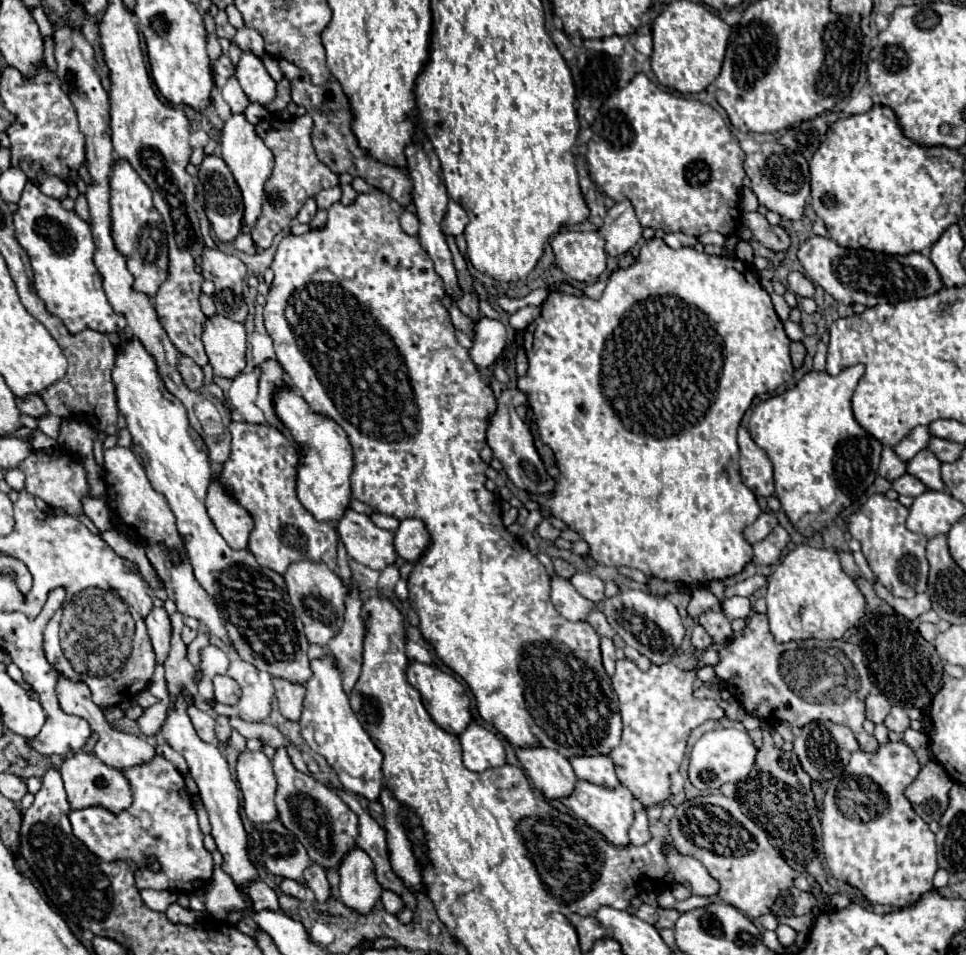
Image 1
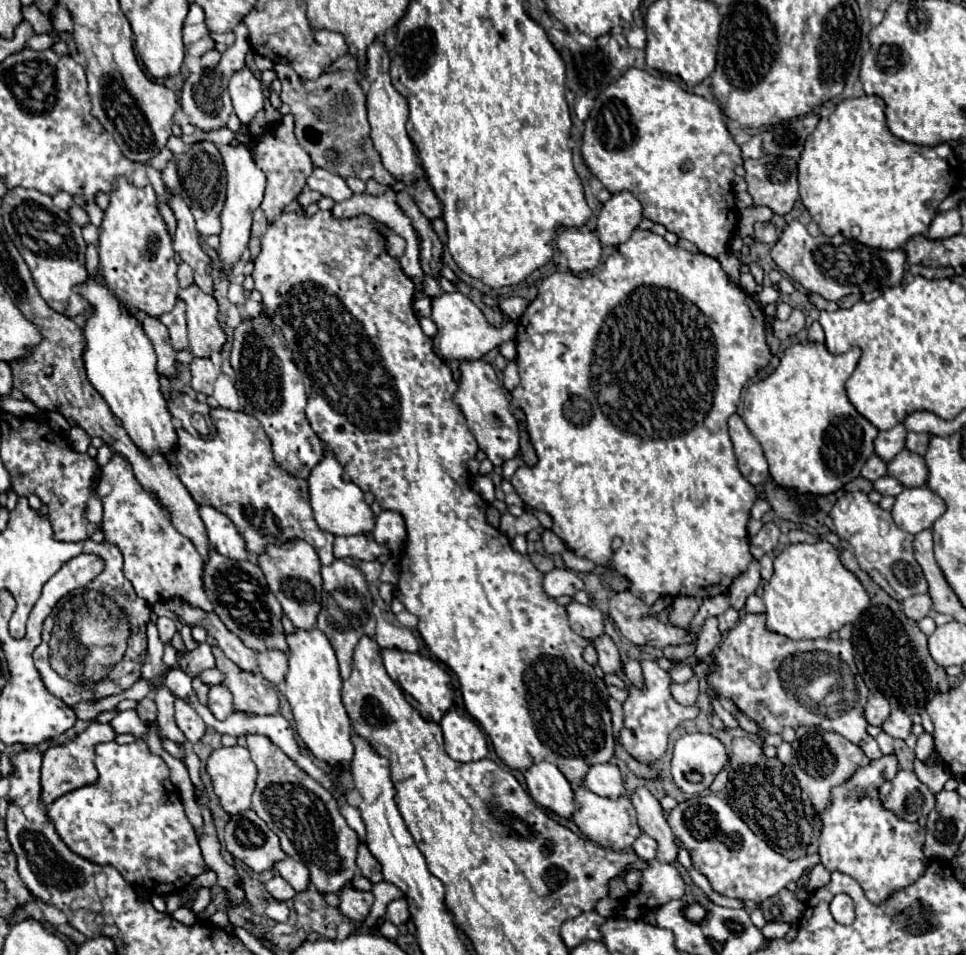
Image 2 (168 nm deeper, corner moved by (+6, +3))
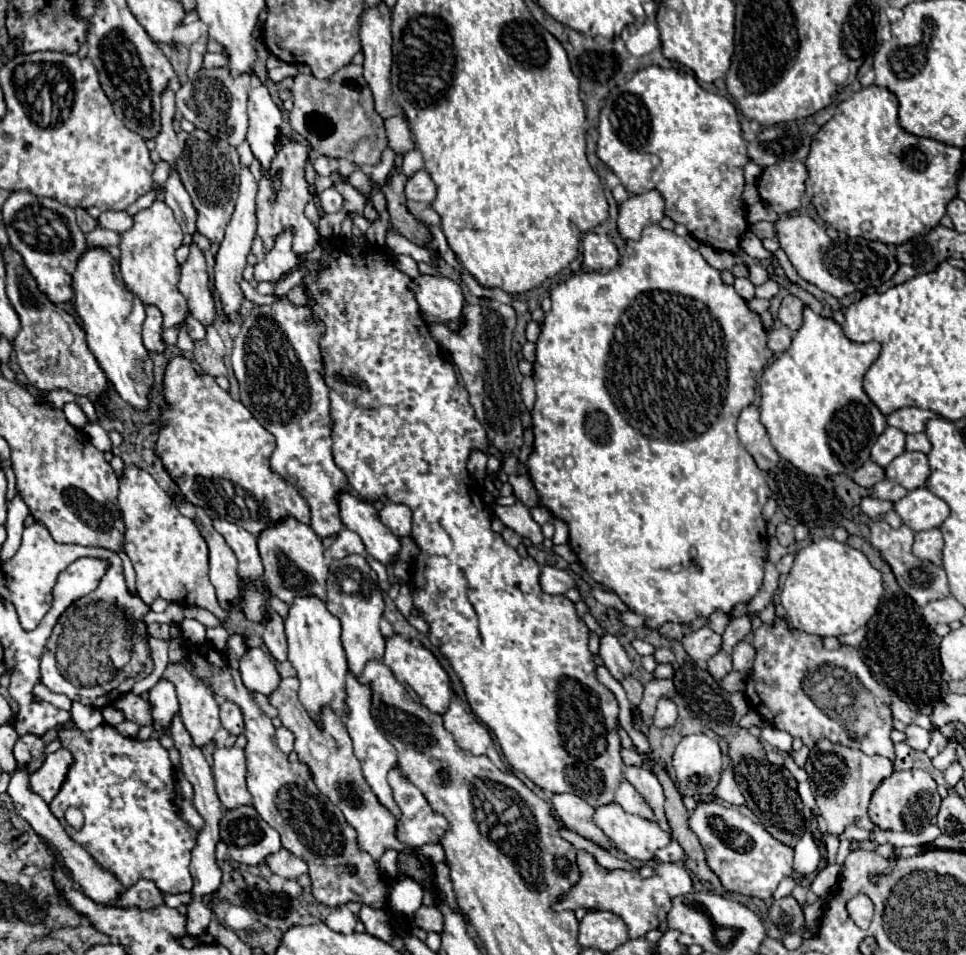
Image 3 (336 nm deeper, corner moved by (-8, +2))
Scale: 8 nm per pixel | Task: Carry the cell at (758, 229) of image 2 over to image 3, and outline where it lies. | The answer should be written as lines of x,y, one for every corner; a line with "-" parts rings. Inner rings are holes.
758,222
754,226
750,226
750,230
758,236
758,238
774,238
776,236
776,226
772,222

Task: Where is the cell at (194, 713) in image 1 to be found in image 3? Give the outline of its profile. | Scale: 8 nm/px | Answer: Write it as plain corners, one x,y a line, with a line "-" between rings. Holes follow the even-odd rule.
168,664
162,678
174,682
176,686
180,716
186,730
192,734
194,744
202,748
212,742
216,730
220,728
220,716
218,704
208,686
200,682
186,664

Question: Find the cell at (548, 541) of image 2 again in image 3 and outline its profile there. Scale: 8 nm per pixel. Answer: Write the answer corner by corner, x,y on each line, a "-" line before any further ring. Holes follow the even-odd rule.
554,518
554,526
556,526
556,534
554,534
554,544
558,546
558,544
568,544
568,526
562,522
562,520
558,520
558,518

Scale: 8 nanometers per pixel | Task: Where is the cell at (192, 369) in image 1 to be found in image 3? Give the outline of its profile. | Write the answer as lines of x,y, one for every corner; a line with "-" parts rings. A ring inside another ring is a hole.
146,306
146,324
144,324
142,336
144,336
146,348
154,354
162,354
166,350
166,344
162,340
162,332
164,332
164,326
162,326
160,310
154,306

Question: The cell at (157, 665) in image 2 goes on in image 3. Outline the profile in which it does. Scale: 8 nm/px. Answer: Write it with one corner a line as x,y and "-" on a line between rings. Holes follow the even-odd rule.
162,678
158,684
150,688
150,708
154,712
154,734
156,738
166,732
170,726
170,720
174,714
178,714
178,698
176,698
176,688
170,680

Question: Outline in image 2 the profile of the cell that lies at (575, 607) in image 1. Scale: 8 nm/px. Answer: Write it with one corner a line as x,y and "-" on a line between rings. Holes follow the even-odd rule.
572,601
568,607
568,619
570,619
570,627
584,639
594,641
600,635
604,635
604,619
602,613
592,607
592,605
580,605
576,601

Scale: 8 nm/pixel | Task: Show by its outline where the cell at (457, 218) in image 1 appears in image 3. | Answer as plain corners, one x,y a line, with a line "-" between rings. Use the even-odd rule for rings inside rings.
418,170
412,178
408,178
406,196
408,196
408,200
416,200
416,202
424,202
424,204
434,202
436,184
434,184
434,180
430,178
430,174
426,170

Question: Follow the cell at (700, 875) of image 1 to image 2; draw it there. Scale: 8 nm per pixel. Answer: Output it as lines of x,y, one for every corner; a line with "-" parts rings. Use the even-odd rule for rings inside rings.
636,787
634,793
630,795
632,805
638,813
638,823
646,835
656,839
658,843
658,857
664,863
674,863
678,855
678,847
674,843
674,833
666,823
666,817
662,813
662,807
658,799
646,789
646,787

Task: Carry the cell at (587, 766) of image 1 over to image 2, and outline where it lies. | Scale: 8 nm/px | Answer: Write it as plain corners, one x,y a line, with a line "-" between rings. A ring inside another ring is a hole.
612,763
592,765
586,775
586,789
608,799
618,799
620,795
624,795
624,783
618,767

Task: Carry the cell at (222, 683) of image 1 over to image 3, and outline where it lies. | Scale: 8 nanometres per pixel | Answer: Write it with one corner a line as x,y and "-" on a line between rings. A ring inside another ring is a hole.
226,698
220,700
220,720
222,720
222,726
224,726
230,734
234,734
234,736
242,734
242,730
244,730
242,710
240,710
240,706
236,706
234,702
230,702
230,700
226,700

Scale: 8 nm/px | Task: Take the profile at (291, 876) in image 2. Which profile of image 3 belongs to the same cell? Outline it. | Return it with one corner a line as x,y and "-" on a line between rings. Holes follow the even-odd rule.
280,850
274,856
268,856
266,864
270,866
270,870
274,874
278,874
282,878
298,878
308,872
308,864
288,850

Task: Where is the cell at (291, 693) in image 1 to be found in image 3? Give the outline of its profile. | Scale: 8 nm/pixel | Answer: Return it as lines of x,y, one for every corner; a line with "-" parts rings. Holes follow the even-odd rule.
272,612
272,620
270,620
270,624
266,624
262,638
264,638
266,648
278,662
288,660
288,642
286,642
286,632
284,632
284,620
276,612

